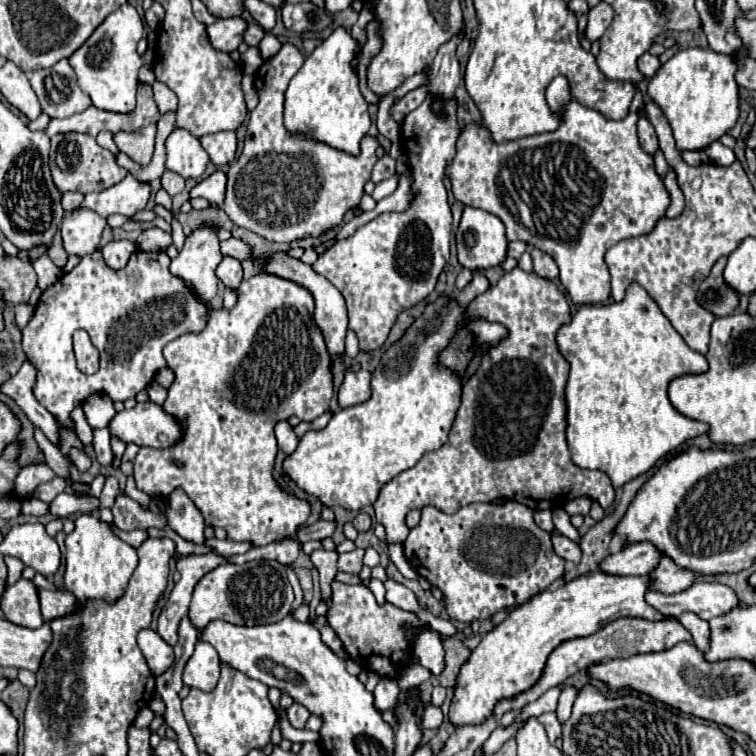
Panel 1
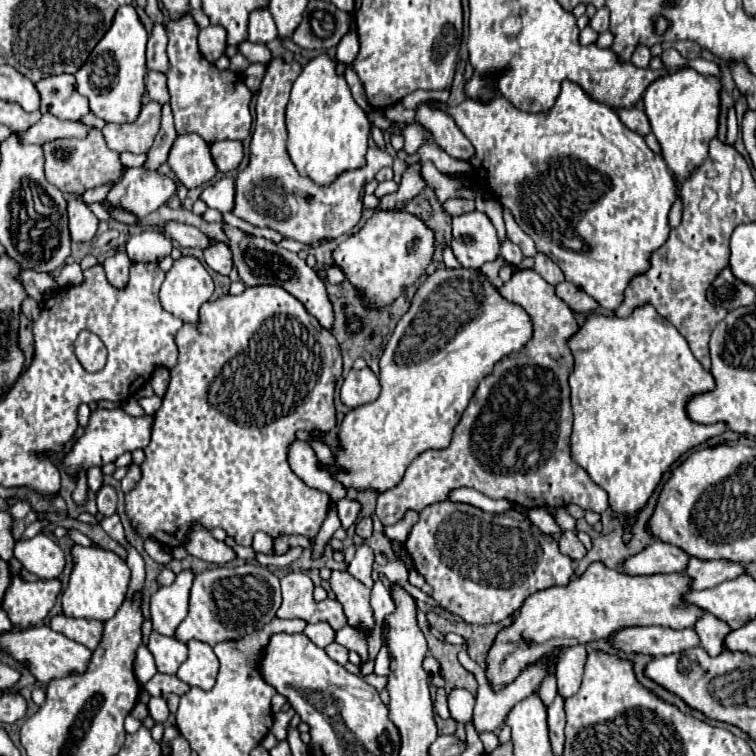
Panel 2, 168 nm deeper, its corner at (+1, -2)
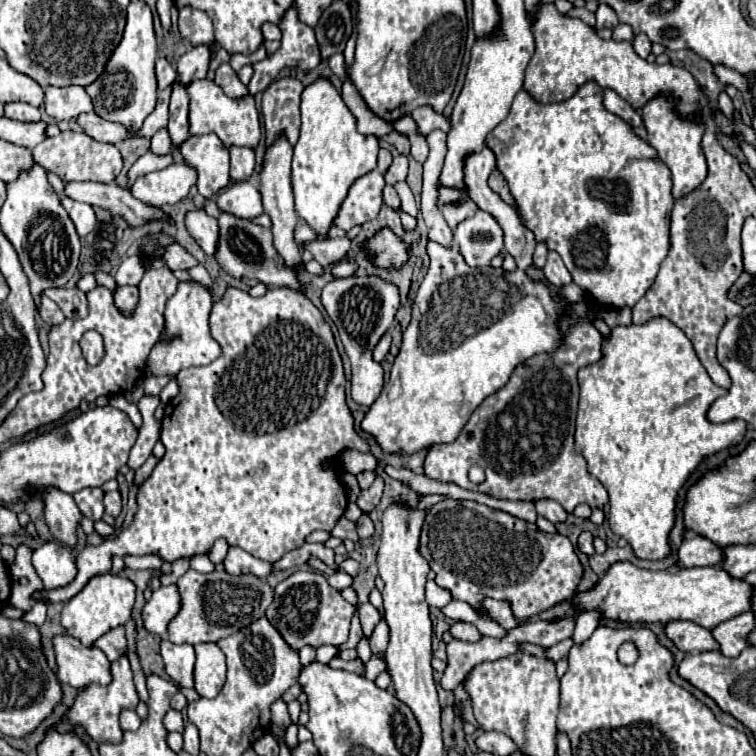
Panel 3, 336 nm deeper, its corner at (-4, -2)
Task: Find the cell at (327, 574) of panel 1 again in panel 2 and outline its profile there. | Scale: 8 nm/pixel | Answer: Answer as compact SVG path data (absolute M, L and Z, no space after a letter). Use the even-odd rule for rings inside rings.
M324 622L318 624L308 624L304 628L304 634L318 646L318 648L326 648L332 640L334 640L334 630L330 626L324 626Z

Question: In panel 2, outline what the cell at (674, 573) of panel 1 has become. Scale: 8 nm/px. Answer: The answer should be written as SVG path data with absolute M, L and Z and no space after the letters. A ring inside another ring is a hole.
M692 558L692 562L688 562L686 574L692 578L694 590L704 590L718 586L724 580L738 578L740 574L744 574L744 566L740 562L730 562L730 560Z

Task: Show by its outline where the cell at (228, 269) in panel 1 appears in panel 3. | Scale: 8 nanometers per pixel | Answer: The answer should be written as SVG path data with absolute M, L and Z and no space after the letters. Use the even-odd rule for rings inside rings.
M193 210L187 214L185 218L187 222L187 230L189 234L195 238L195 242L203 248L203 252L207 256L213 256L217 252L217 234L219 234L219 226L217 220L207 216L205 210Z

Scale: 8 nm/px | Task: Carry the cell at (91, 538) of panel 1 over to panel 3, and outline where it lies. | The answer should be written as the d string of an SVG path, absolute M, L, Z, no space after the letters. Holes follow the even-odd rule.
M105 572L93 576L85 584L85 588L65 604L61 612L61 624L69 636L79 638L85 646L93 646L93 642L107 630L121 626L129 620L133 602L135 602L135 584L125 576Z

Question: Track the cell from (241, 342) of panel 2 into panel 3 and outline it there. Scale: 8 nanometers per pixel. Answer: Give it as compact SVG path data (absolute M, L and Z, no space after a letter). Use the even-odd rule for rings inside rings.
M227 288L223 298L217 300L213 304L213 308L211 308L209 326L211 326L213 338L219 342L223 352L221 352L221 356L217 360L213 360L207 366L185 368L185 370L181 370L181 374L177 374L179 394L169 400L169 404L165 406L165 416L161 420L161 442L165 446L165 456L159 460L153 474L137 490L137 512L133 516L133 522L119 532L117 540L103 542L99 546L87 546L81 552L77 552L77 576L75 576L75 580L69 582L63 588L33 592L33 598L37 602L45 602L45 604L67 602L69 598L73 598L87 584L87 580L91 576L97 576L97 574L103 574L103 572L111 570L111 556L113 554L117 554L117 556L125 556L125 554L143 556L143 554L157 552L167 562L173 562L177 558L191 558L191 556L197 556L197 554L207 554L211 550L213 542L223 536L223 538L227 538L227 542L231 546L239 546L245 552L249 552L255 558L261 558L265 562L275 562L285 552L301 546L305 542L305 536L311 534L313 530L331 532L333 526L337 524L337 520L343 516L345 506L347 506L347 494L345 494L343 484L337 480L337 468L325 468L325 466L321 466L321 462L323 460L335 460L337 454L343 452L345 448L355 448L355 450L361 450L361 452L369 452L369 446L353 430L353 418L351 418L351 412L349 412L349 408L345 404L343 362L341 362L341 356L337 352L333 332L331 332L329 324L325 322L323 314L313 306L313 302L309 298L305 298L301 292L291 290L291 288L269 288L259 298L253 298L247 292L237 290L237 288Z

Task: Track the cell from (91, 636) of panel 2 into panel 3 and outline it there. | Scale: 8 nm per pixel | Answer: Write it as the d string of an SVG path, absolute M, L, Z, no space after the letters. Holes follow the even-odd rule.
M117 626L117 628L109 630L109 634L103 634L101 638L97 638L95 646L97 646L99 650L103 650L103 654L105 654L109 660L119 658L119 656L127 650L127 640L125 640L125 630L123 630L123 626Z

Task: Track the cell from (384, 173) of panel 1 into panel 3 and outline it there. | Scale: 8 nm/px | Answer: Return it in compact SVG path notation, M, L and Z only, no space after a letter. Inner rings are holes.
M399 154L395 160L393 160L393 164L391 164L391 168L387 170L387 174L385 174L385 182L387 184L397 184L397 182L401 182L401 180L405 180L405 176L407 176L407 156L405 154Z

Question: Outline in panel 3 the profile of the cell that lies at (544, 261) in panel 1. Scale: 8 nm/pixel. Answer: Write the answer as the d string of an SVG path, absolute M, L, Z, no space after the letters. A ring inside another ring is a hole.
M549 252L547 256L547 262L543 266L543 272L547 276L547 280L551 284L557 284L557 286L563 286L563 284L569 284L571 282L571 274L567 272L561 256L557 252Z

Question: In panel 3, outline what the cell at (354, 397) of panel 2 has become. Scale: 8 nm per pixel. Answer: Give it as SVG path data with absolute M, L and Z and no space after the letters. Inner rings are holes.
M349 276L331 280L323 288L321 300L327 314L337 324L345 352L353 366L351 398L361 406L371 406L383 388L383 368L371 358L371 352L395 318L399 308L399 292L393 284L381 282L377 276Z

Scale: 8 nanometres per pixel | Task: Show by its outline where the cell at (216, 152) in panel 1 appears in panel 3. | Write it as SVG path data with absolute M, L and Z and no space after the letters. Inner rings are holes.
M231 146L231 178L241 182L247 180L255 170L255 152L243 146Z

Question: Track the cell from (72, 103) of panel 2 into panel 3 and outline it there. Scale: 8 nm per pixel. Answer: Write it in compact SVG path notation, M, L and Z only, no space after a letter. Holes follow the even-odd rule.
M49 86L45 90L45 112L57 122L69 120L77 118L77 114L93 112L93 102L83 86Z

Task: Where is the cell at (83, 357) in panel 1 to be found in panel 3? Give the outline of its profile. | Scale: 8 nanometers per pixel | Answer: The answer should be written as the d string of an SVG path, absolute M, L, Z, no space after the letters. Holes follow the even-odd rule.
M95 330L85 332L81 338L81 350L85 354L85 360L91 366L97 366L97 362L101 362L101 358L105 356L105 344L103 344L101 334L97 334Z

